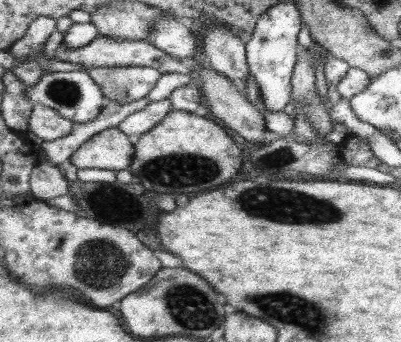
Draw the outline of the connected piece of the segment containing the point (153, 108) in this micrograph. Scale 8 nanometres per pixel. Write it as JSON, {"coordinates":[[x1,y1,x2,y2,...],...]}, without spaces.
{"coordinates":[[169,98,148,102,140,111,128,115,122,123,118,124,117,128,134,143,138,141,140,135,150,131,156,124,162,122,164,116,173,109]]}

